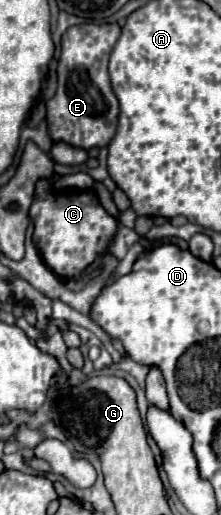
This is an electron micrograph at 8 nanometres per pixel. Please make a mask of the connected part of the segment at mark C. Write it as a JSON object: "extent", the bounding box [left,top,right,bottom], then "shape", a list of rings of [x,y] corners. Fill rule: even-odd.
{"extent":[30,180,118,278],"shape":[[[40,180],[30,216],[34,218],[34,244],[46,262],[62,278],[80,278],[82,272],[112,244],[118,222],[102,208],[94,192],[50,192],[50,182]]]}

